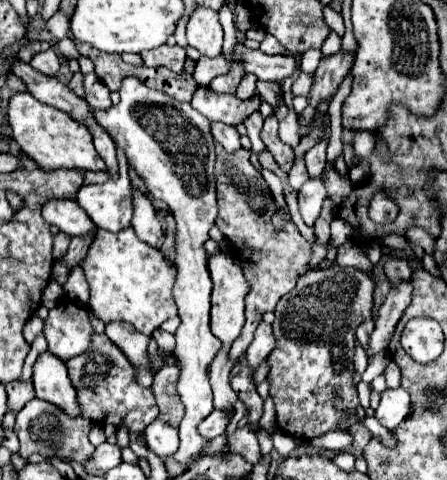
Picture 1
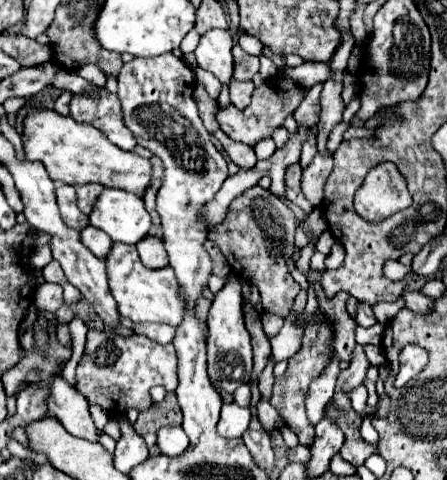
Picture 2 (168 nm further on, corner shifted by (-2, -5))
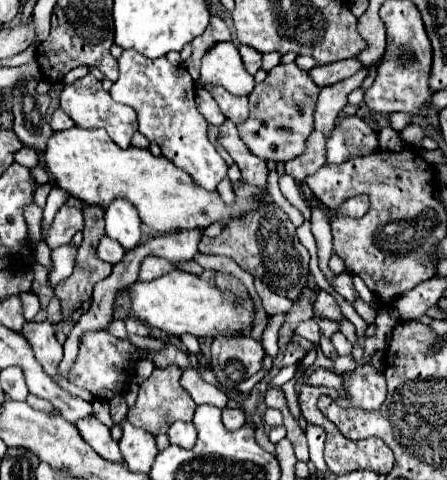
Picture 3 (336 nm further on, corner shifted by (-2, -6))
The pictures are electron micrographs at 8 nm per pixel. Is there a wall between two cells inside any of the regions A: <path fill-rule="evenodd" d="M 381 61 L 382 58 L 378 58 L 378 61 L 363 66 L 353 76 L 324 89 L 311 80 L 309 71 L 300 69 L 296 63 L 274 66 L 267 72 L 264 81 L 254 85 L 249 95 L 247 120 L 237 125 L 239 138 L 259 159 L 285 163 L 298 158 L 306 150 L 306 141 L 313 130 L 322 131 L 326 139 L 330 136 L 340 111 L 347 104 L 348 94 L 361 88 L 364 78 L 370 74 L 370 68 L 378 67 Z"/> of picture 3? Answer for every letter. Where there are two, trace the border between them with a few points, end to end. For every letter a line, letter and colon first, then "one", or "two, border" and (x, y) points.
A: two, border (321, 89), (314, 109), (315, 128)

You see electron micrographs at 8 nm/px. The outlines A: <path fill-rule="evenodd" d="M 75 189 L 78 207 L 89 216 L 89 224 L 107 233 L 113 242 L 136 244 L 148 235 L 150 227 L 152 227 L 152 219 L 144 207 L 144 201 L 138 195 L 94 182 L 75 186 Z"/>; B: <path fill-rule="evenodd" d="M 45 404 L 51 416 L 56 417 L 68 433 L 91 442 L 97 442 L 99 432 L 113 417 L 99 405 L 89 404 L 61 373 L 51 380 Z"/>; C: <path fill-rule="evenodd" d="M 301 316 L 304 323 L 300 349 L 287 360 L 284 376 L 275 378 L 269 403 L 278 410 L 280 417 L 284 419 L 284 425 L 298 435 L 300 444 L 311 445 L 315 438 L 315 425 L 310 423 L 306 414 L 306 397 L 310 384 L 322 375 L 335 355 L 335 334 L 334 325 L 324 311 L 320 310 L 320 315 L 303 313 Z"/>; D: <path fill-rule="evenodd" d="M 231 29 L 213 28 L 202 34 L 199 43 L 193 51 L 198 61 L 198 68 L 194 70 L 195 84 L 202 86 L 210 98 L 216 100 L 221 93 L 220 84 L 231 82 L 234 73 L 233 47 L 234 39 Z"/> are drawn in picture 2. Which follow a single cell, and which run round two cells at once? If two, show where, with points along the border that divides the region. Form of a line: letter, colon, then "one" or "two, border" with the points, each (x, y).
A: two, border (105, 187), (93, 202), (88, 213), (89, 215)
B: two, border (90, 404), (90, 416), (99, 431)
C: one
D: two, border (199, 65), (201, 68), (208, 70), (220, 83)

